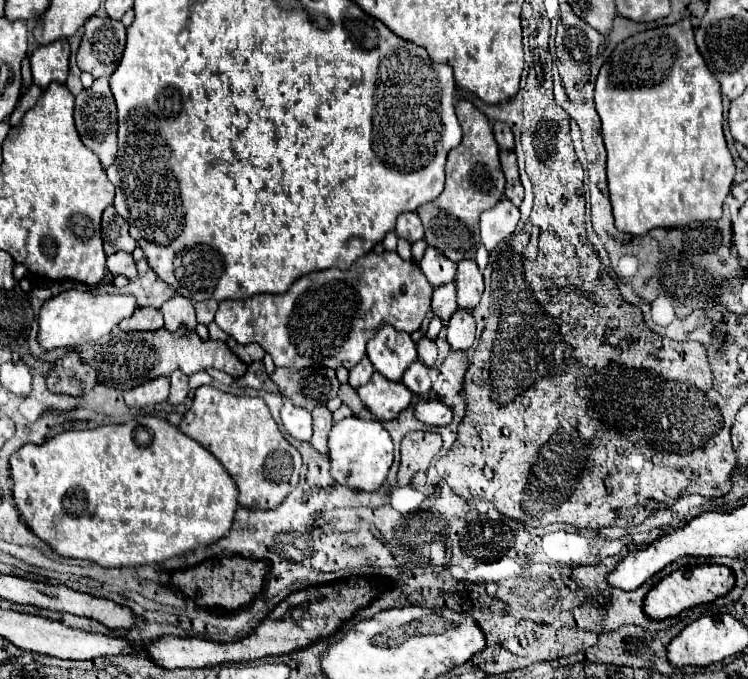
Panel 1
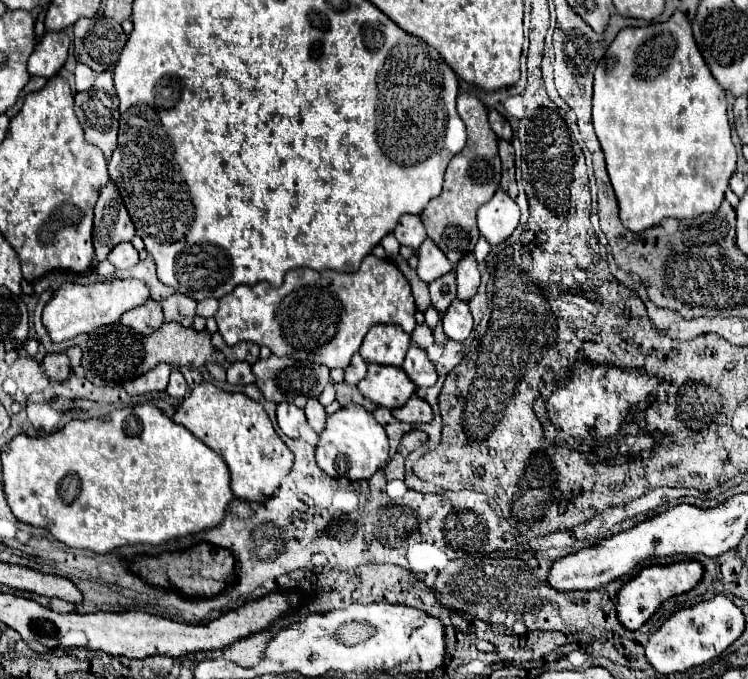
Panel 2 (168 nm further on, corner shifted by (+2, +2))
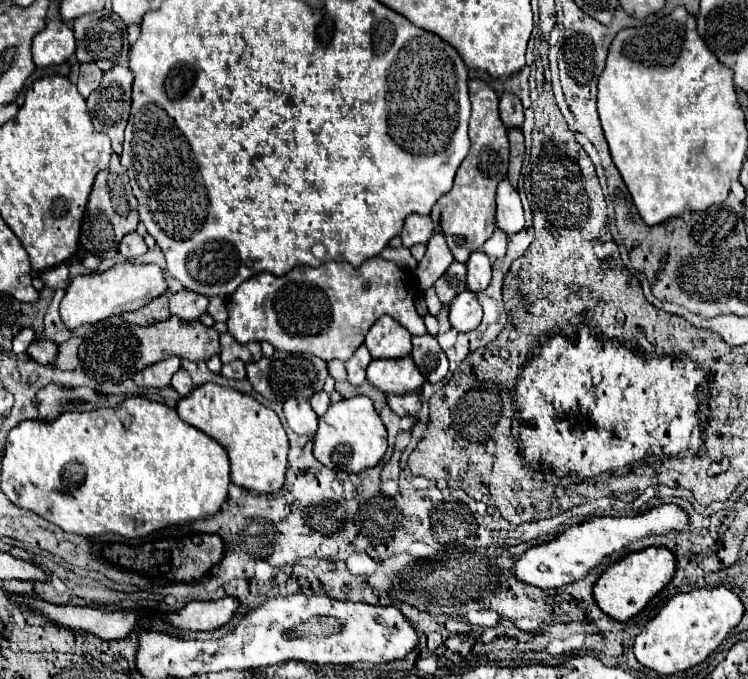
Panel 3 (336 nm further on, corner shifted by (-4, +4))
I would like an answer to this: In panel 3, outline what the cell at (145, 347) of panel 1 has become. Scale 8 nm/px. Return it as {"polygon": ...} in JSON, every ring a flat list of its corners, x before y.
{"polygon":[[112,316,92,324,80,346,82,368,98,382,122,382,150,364,166,360,174,354,186,360,210,360,214,354,220,354,218,332,214,328,206,328,198,320,182,322,176,316,170,316,166,322,158,322,154,326,136,326,126,322,122,316]]}

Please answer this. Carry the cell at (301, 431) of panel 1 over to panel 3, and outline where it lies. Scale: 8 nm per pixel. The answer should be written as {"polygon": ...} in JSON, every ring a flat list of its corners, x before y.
{"polygon":[[286,400,284,416,288,426,300,436,308,434,308,428,318,428,318,416,310,408,308,400]]}

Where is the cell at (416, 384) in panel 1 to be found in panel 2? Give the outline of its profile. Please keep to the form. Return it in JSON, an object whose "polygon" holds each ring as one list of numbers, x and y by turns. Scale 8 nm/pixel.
{"polygon":[[414,342,406,354,406,360,402,364,402,370,408,374,408,378,416,384,416,386,434,386,436,384,436,366,428,360,426,352,422,348,418,348]]}

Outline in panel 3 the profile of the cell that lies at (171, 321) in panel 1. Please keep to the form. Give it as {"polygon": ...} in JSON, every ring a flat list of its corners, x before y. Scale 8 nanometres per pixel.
{"polygon":[[182,290,170,296,170,312,184,322,198,320,206,312,206,306,208,306,208,298,198,296,196,292,190,290]]}

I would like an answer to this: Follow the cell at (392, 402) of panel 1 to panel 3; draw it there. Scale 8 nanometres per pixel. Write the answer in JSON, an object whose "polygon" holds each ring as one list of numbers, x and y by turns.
{"polygon":[[410,356,372,360,368,366,368,382,384,394,412,394,420,392,424,376,418,372]]}

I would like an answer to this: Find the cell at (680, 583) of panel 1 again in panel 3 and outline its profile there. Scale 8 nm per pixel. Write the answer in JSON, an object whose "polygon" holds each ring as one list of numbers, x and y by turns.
{"polygon":[[646,548,642,552,628,554,626,558,618,560,610,568,604,570,598,584,594,586,594,598,598,600,598,606,614,620,628,622,630,618,638,616,648,602,662,592,666,584,676,574,676,556,668,548]]}

